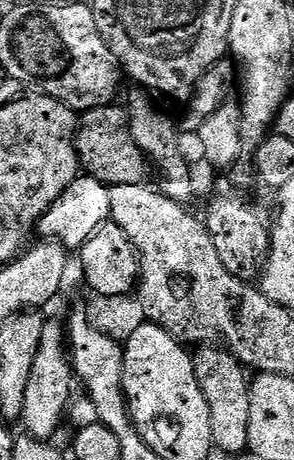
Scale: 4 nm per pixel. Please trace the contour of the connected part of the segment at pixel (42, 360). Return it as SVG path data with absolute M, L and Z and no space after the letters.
M44 320L41 343L37 347L37 359L29 377L29 387L25 391L25 407L21 418L27 424L26 432L32 437L51 439L59 429L67 408L71 405L71 392L77 386L75 367L71 364L69 333L59 321Z

